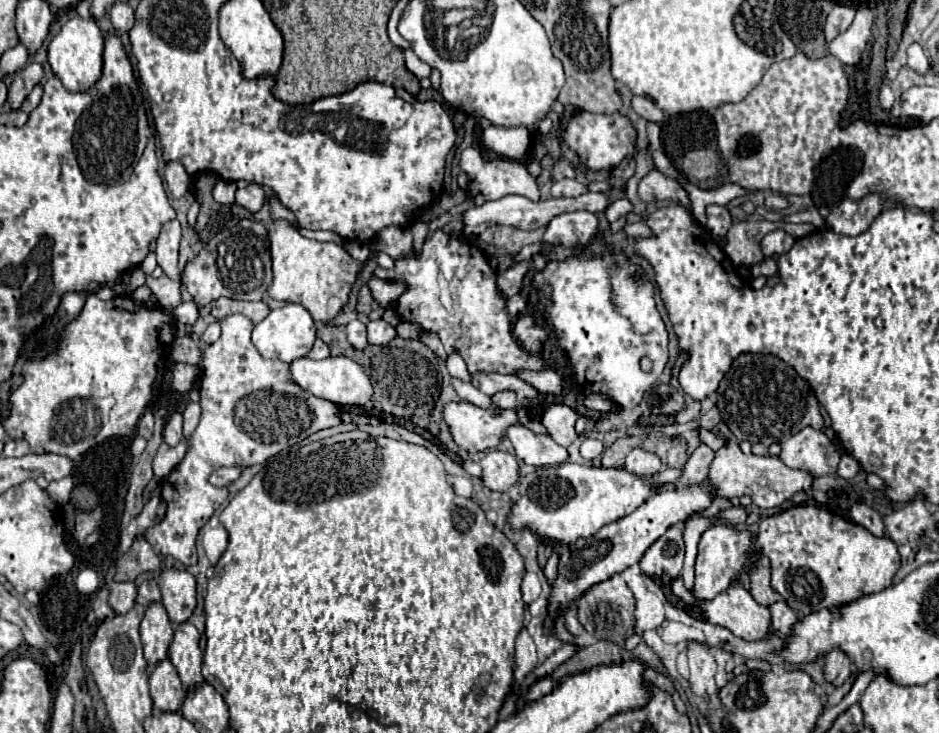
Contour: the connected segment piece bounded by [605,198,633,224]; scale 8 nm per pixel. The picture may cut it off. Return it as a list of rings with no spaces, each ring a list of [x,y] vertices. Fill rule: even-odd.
[[[621,198],[621,200],[615,200],[615,202],[605,210],[605,214],[607,214],[607,220],[613,224],[615,220],[619,220],[619,218],[625,216],[625,214],[629,214],[631,210],[633,210],[631,202],[629,202],[627,198]]]

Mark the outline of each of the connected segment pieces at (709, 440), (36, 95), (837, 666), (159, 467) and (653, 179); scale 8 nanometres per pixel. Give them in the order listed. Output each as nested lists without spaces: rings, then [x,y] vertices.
[[[699,428],[699,434],[701,434],[701,442],[705,442],[711,450],[719,450],[721,446],[725,446],[727,444],[727,440],[725,438],[721,438],[721,436],[715,436],[715,434],[711,434],[709,430],[701,430]]]
[[[35,86],[35,88],[31,90],[31,94],[25,98],[25,102],[23,102],[21,110],[29,114],[33,108],[37,108],[37,104],[41,102],[41,94],[43,94],[43,88],[41,88],[41,86]]]
[[[831,650],[829,654],[827,654],[827,666],[825,666],[825,678],[831,682],[831,684],[835,684],[835,686],[839,686],[839,684],[843,684],[847,678],[849,678],[849,674],[851,674],[851,660],[849,660],[849,656],[843,652],[843,650]]]
[[[181,440],[181,444],[177,444],[175,448],[169,448],[167,444],[161,444],[159,452],[155,454],[153,460],[153,472],[155,472],[155,480],[161,482],[169,476],[169,472],[181,462],[181,458],[185,458],[185,440]]]
[[[651,170],[647,176],[639,180],[639,196],[645,202],[653,200],[677,200],[683,206],[689,206],[687,192],[671,178],[663,176],[659,170]]]

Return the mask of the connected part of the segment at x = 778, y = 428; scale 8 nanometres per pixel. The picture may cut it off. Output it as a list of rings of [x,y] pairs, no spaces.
[[[741,354],[735,358],[731,370],[719,384],[717,396],[719,414],[737,440],[771,446],[775,442],[783,444],[789,436],[797,434],[797,430],[803,430],[805,426],[813,426],[817,430],[823,428],[823,418],[815,394],[793,368],[775,356]]]

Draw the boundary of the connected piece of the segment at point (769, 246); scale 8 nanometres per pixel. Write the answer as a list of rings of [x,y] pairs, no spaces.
[[[773,230],[767,236],[763,236],[761,248],[763,248],[765,256],[773,256],[773,254],[781,256],[781,254],[785,254],[785,252],[789,252],[793,248],[793,242],[795,242],[795,238],[789,236],[787,232]]]

